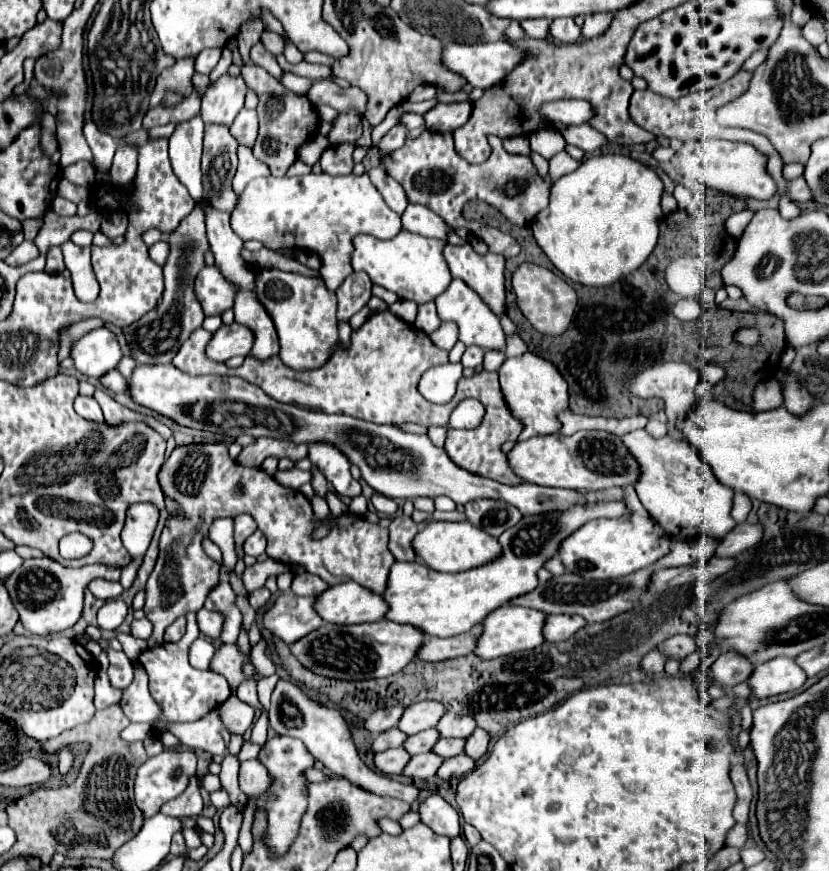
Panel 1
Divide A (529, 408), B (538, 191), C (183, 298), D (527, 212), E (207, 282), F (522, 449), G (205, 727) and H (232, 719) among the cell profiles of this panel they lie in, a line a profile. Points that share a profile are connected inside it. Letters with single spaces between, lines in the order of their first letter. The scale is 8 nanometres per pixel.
A
B D
C
E
F
G
H

